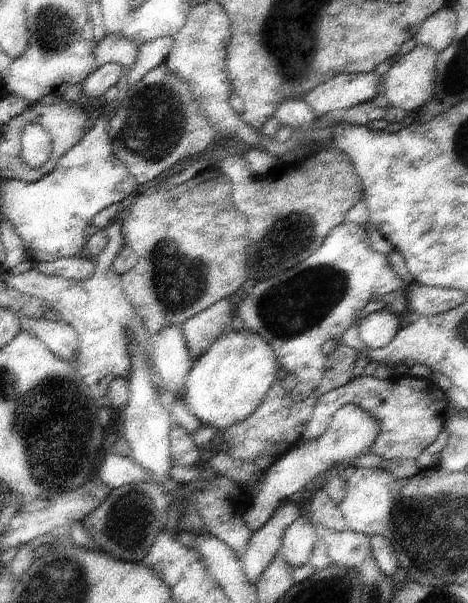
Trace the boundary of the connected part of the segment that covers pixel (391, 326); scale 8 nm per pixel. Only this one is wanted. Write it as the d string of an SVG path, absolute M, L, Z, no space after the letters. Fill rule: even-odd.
M387 306L381 312L367 314L359 322L357 332L369 350L377 350L377 348L383 348L385 344L389 344L389 340L401 330L399 324L401 324L399 314Z

